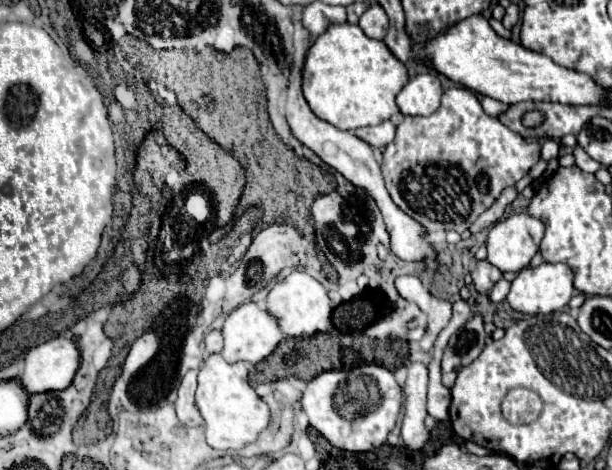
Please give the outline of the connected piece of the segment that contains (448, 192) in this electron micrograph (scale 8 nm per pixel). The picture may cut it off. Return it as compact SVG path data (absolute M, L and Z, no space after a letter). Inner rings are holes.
M465 87L447 89L441 97L441 107L429 117L407 115L397 125L393 147L385 147L381 171L393 203L421 223L427 231L457 231L463 233L469 225L499 197L505 187L515 185L539 161L541 145L525 141L519 133L507 129L499 119L489 117L473 91Z

